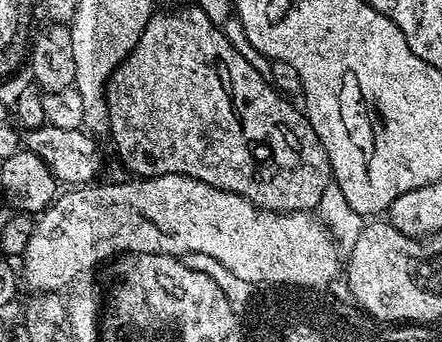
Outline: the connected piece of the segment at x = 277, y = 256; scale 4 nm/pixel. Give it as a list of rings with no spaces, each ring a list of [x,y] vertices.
[[[152,175],[149,177],[130,177],[127,183],[101,183],[95,181],[89,185],[78,185],[73,189],[66,189],[61,192],[53,200],[45,211],[37,216],[32,239],[28,241],[25,255],[21,256],[20,271],[24,276],[24,283],[31,287],[30,291],[37,292],[61,292],[63,289],[69,288],[74,280],[79,278],[83,273],[88,273],[92,267],[96,266],[101,259],[109,257],[113,251],[117,253],[133,253],[143,255],[144,253],[152,253],[153,255],[173,255],[181,257],[188,253],[204,253],[208,257],[216,257],[216,261],[220,261],[220,265],[224,265],[232,273],[236,273],[236,277],[240,277],[244,281],[254,282],[259,285],[281,285],[289,284],[310,285],[313,288],[322,289],[334,279],[334,274],[340,271],[340,252],[334,245],[334,240],[330,238],[330,232],[326,226],[322,224],[313,214],[304,211],[266,211],[263,207],[252,205],[244,197],[240,197],[236,193],[228,193],[224,189],[216,189],[212,185],[208,185],[204,181],[196,181],[187,175]]]

